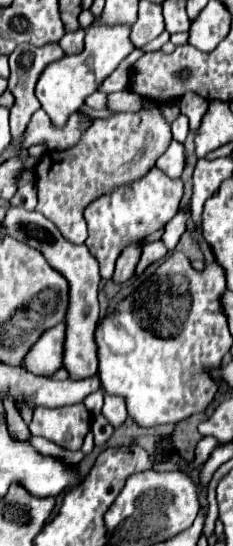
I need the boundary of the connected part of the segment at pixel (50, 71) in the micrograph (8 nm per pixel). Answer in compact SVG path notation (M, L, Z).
M100 16L85 30L84 51L72 59L72 55L64 55L58 61L52 61L38 77L36 97L42 109L48 113L54 125L64 125L72 113L76 113L84 99L96 91L96 87L120 65L124 57L134 51L134 43L130 41L130 25L126 23L104 23Z

